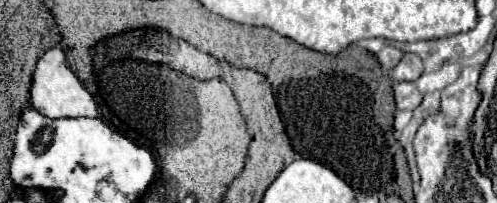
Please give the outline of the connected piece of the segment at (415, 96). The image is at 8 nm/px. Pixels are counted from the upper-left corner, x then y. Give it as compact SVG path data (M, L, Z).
M393 82L393 92L397 110L415 110L423 100L423 94L417 90L415 82Z

